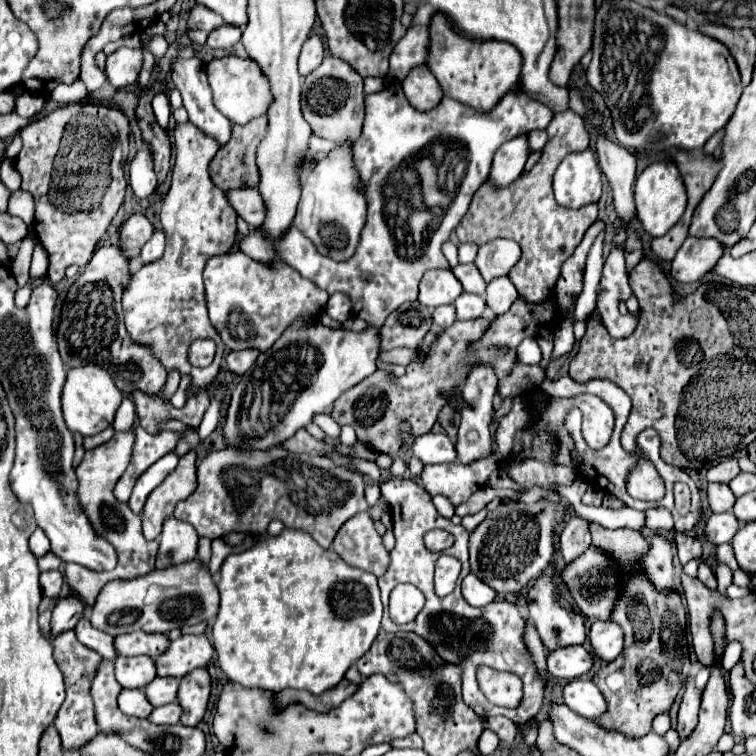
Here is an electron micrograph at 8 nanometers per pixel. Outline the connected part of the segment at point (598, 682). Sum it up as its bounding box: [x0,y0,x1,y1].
[589,524,689,738]

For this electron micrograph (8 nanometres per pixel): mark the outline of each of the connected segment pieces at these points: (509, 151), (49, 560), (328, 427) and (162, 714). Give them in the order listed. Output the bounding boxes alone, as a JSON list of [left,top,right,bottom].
[[489,132,531,186],[38,551,61,572],[315,414,339,440],[149,702,181,724]]

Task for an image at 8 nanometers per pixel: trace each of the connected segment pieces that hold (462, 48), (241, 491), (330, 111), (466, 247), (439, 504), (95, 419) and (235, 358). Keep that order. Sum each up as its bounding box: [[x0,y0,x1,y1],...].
[[427,14,521,112],[175,448,367,548],[301,56,365,142],[459,244,477,264],[433,496,455,520],[61,364,123,436],[227,348,259,374]]

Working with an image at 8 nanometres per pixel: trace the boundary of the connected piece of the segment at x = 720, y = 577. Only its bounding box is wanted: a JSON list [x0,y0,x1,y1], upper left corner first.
[715,564,733,594]

